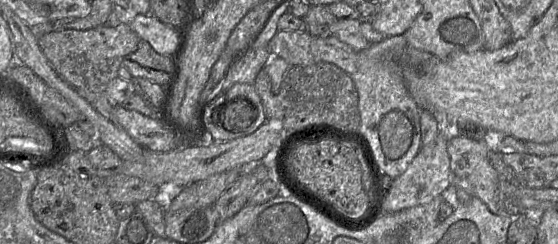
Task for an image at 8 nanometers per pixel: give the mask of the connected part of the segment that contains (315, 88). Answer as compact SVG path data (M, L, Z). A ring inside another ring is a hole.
M327 62L312 65L292 65L285 73L277 94L272 91L272 82L262 68L253 84L259 95L266 121L281 121L286 134L303 127L330 124L342 129L359 130L359 96L352 78L342 69Z

